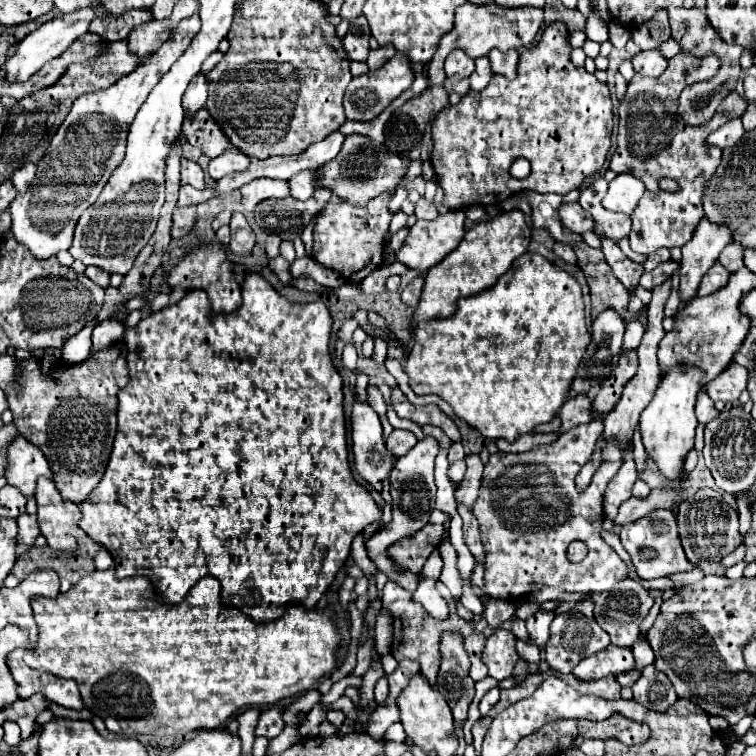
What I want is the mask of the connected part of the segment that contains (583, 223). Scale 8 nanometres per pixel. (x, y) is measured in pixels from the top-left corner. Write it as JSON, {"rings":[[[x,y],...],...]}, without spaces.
{"rings":[[[564,203],[558,213],[560,213],[560,219],[562,219],[562,223],[564,223],[566,229],[570,229],[574,233],[594,231],[592,217],[578,203]]]}

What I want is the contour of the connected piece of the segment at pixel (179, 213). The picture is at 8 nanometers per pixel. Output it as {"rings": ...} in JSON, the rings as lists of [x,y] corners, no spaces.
{"rings":[[[180,207],[174,209],[172,217],[172,239],[180,239],[190,233],[196,221],[196,207]]]}

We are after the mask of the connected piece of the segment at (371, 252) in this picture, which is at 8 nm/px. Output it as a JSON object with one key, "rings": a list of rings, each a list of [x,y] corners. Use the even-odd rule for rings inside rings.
{"rings":[[[382,193],[380,197],[372,199],[366,207],[352,207],[346,203],[338,203],[338,205],[328,203],[314,223],[312,257],[320,265],[338,271],[348,283],[364,281],[382,263],[384,235],[388,233],[390,219],[392,219],[386,207],[390,199],[392,199],[390,193]],[[340,219],[344,221],[340,223]]]}

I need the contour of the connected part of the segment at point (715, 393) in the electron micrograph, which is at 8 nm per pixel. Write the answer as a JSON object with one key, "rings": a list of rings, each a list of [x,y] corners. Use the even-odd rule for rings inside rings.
{"rings":[[[732,363],[726,367],[726,371],[722,371],[714,381],[708,383],[706,393],[710,393],[712,401],[734,403],[746,389],[746,381],[748,381],[748,369]]]}

